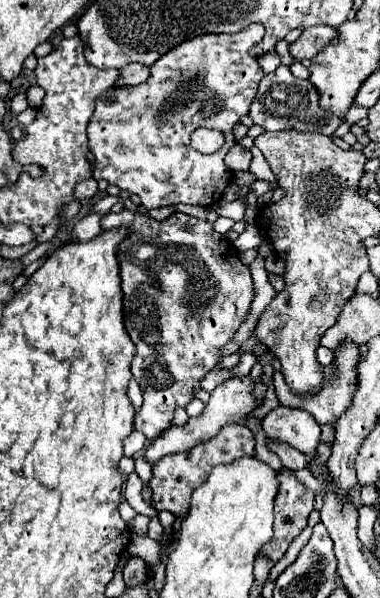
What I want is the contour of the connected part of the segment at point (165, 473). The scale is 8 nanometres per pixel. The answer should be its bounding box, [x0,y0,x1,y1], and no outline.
[149,424,255,516]

